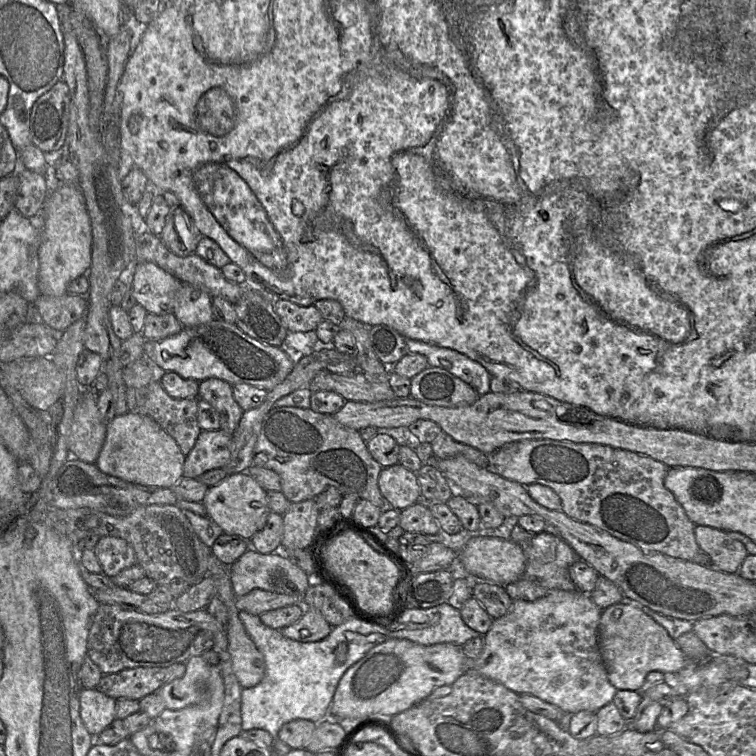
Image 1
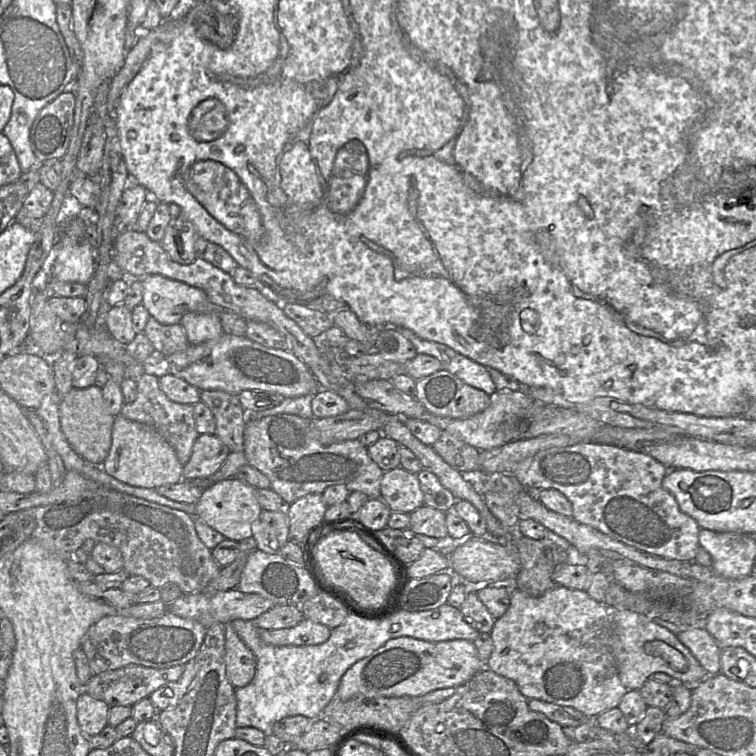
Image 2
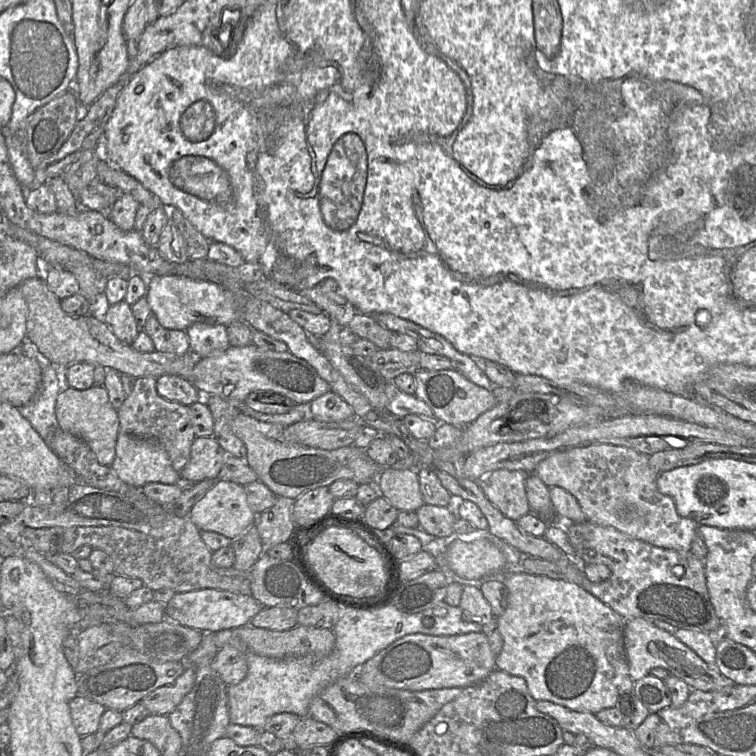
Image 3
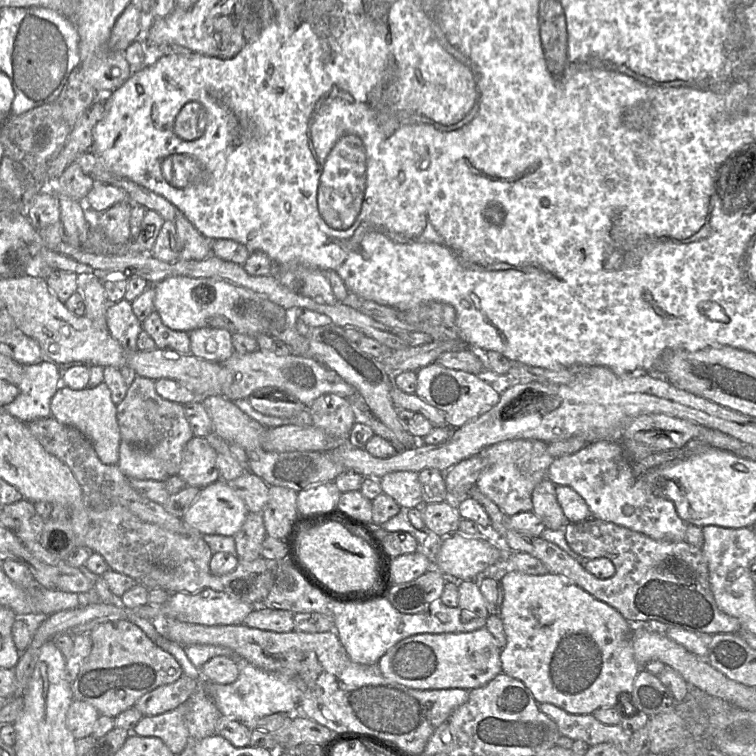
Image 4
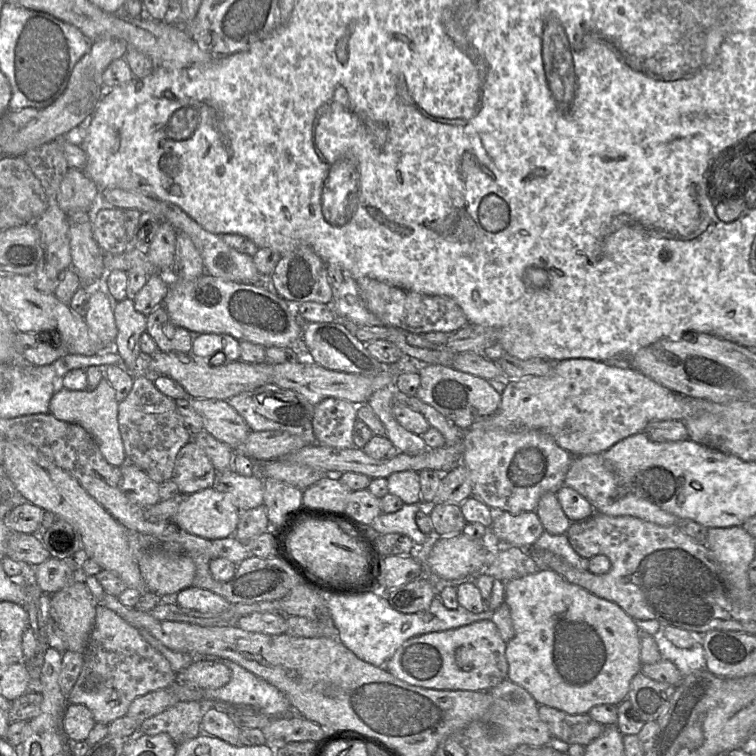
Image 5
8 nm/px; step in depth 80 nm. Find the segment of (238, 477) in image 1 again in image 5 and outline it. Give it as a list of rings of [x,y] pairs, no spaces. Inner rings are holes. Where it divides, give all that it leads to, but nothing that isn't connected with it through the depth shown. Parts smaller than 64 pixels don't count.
[[[209,487],[185,496],[171,520],[190,534],[215,540],[235,534],[239,515],[227,494]]]

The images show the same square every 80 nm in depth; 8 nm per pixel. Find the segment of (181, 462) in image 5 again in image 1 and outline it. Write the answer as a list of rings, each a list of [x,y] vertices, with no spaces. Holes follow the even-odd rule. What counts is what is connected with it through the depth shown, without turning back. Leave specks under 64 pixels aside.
[[[202,430],[194,447],[185,458],[185,478],[199,478],[202,474],[223,468],[230,459],[232,434],[224,430]]]

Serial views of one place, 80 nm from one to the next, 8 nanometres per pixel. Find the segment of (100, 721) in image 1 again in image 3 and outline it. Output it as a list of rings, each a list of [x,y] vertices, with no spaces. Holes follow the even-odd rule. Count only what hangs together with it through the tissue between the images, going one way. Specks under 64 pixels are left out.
[[[76,696],[70,702],[70,713],[77,733],[83,737],[98,731],[100,718],[106,708],[90,699]]]

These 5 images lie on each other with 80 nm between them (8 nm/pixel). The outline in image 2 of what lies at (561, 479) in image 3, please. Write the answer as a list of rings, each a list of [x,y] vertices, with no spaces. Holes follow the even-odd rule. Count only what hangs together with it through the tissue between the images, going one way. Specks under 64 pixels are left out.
[[[581,442],[578,444],[554,447],[546,450],[542,450],[536,453],[534,456],[526,459],[521,464],[519,464],[511,473],[518,482],[527,488],[537,488],[537,489],[556,489],[565,495],[569,501],[572,503],[574,520],[590,525],[593,528],[611,536],[612,538],[625,543],[627,545],[633,546],[644,552],[664,557],[667,559],[676,559],[682,561],[694,561],[695,555],[698,551],[699,546],[699,531],[700,526],[698,523],[689,515],[683,513],[675,499],[675,497],[666,491],[662,486],[662,481],[666,475],[668,468],[666,468],[662,463],[654,459],[653,457],[642,453],[622,448],[616,445],[602,444],[597,442]]]

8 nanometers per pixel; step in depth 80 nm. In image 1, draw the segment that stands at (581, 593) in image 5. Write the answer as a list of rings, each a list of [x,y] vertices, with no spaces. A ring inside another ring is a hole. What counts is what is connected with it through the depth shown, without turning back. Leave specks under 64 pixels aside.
[[[551,590],[533,602],[513,600],[510,610],[494,619],[490,630],[484,635],[484,648],[476,660],[467,661],[467,671],[475,671],[504,685],[518,695],[530,694],[557,706],[564,714],[580,711],[596,713],[612,703],[618,691],[608,679],[598,644],[598,626],[602,610],[591,597],[579,590]]]

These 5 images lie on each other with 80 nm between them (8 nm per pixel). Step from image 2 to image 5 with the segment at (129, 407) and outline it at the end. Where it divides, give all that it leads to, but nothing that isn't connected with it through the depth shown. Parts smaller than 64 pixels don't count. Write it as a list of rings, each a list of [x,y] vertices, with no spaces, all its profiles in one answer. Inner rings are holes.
[[[154,376],[134,377],[128,396],[118,404],[118,426],[126,460],[143,470],[158,484],[170,480],[178,452],[192,434],[185,428],[178,414],[175,400],[162,394],[153,383]]]

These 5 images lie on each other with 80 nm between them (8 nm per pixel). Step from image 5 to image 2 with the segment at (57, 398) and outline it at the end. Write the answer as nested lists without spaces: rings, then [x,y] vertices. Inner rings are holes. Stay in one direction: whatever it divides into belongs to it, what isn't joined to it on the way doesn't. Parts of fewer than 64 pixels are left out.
[[[95,385],[84,389],[73,387],[61,398],[59,418],[61,430],[72,449],[86,461],[101,465],[111,448],[112,427],[115,419],[105,405],[102,388]]]

